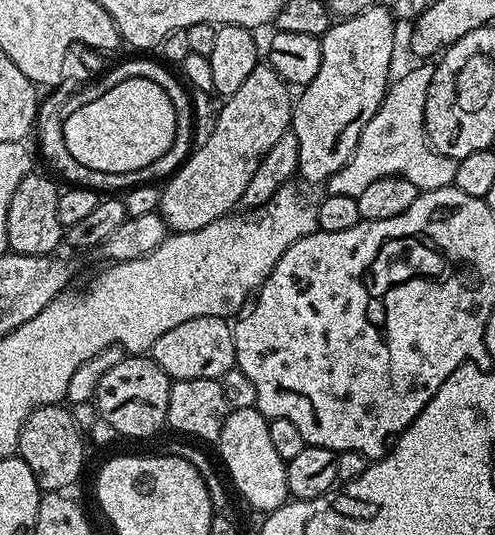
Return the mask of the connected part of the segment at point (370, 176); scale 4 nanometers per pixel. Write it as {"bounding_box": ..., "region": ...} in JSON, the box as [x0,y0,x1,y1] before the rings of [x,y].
{"bounding_box":[325,63,457,198],"region":[[[418,63],[415,69],[408,70],[403,77],[395,76],[391,80],[376,115],[368,119],[368,127],[364,127],[360,143],[356,143],[356,151],[346,166],[325,182],[326,193],[357,198],[360,191],[366,190],[371,183],[376,183],[376,179],[385,177],[403,177],[420,191],[449,189],[453,186],[457,160],[434,150],[424,127],[424,99],[428,95],[433,74],[433,64]]]}

